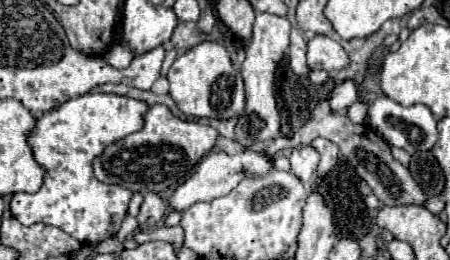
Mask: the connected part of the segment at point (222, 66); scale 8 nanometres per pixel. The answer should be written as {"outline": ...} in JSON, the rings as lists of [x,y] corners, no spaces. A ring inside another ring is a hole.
{"outline":[[[202,42],[186,54],[178,56],[168,72],[170,96],[178,110],[190,118],[218,118],[232,120],[244,112],[244,82],[240,72],[232,66],[224,46],[216,42]]]}

